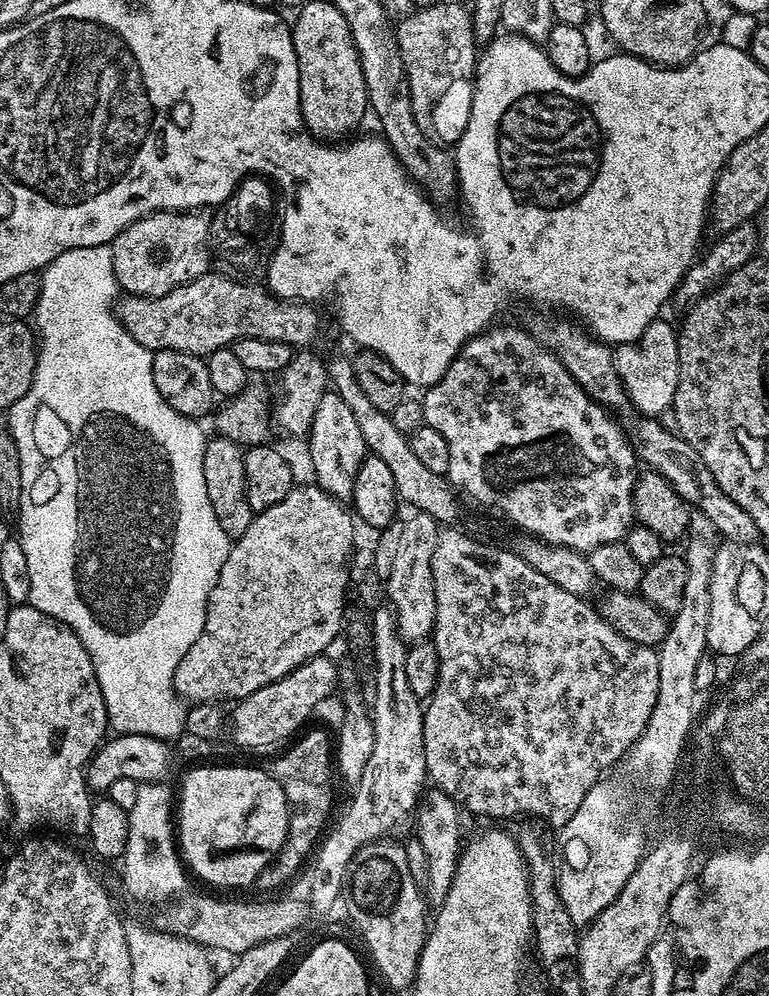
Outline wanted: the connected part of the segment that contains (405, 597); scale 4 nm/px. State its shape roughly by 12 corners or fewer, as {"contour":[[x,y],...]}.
{"contour":[[413,511],[386,575],[406,642],[436,627],[432,559],[441,525]]}

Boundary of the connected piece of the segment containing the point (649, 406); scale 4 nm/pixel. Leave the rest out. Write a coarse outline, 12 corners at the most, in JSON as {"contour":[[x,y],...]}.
{"contour":[[658,318],[615,349],[629,405],[667,413],[678,390],[677,329]]}

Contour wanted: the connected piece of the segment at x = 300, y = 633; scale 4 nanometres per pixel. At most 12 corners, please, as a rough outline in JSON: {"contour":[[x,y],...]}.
{"contour":[[353,513],[253,515],[174,686],[239,702],[346,624]]}

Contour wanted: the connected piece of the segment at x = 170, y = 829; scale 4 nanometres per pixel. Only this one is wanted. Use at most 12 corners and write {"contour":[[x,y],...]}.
{"contour":[[141,784],[122,857],[132,896],[183,893],[174,792]]}

